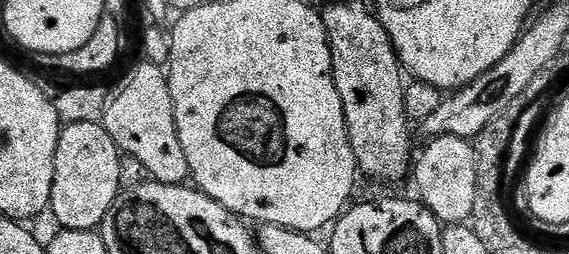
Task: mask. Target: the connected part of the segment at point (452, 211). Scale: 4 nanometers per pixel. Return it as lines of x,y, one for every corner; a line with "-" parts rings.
445,135
440,139
433,138
426,152
413,164
412,180
418,186
417,198
426,206
439,223
443,225
462,225
474,214
476,197
478,196
478,158
471,140

